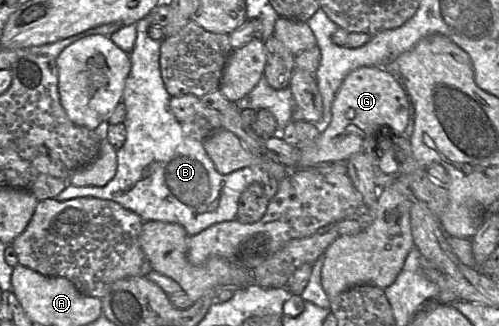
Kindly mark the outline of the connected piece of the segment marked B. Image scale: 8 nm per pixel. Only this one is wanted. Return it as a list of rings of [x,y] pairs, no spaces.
[[[150,16],[139,20],[136,24],[121,26],[111,36],[111,40],[130,55],[131,70],[125,82],[122,96],[127,113],[124,122],[127,137],[123,146],[117,150],[116,174],[106,185],[75,186],[68,182],[66,188],[55,197],[64,201],[76,197],[96,197],[115,201],[124,208],[135,212],[144,221],[156,220],[177,223],[183,226],[189,236],[194,236],[208,227],[223,221],[232,221],[237,217],[238,201],[242,192],[252,183],[266,184],[270,176],[258,166],[249,166],[235,170],[229,174],[220,174],[207,155],[203,142],[184,133],[169,102],[171,96],[167,92],[160,70],[161,41],[148,36],[148,28],[152,26]]]

